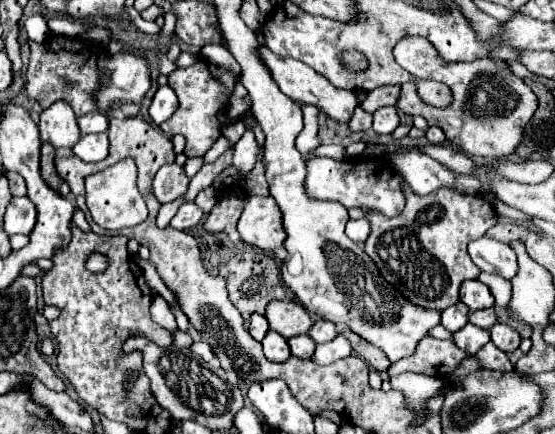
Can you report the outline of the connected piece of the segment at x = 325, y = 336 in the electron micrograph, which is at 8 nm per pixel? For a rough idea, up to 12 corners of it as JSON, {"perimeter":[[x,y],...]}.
{"perimeter":[[315,320],[309,336],[317,342],[329,342],[337,336],[335,324]]}

